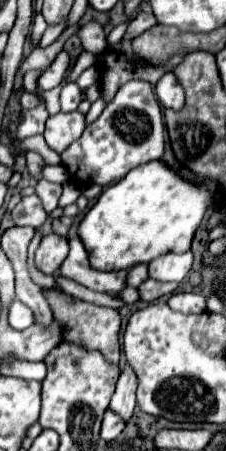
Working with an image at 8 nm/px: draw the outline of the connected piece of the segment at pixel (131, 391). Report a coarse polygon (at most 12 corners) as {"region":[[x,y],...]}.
{"region":[[127,366],[109,410],[129,424],[135,410],[137,376]]}

